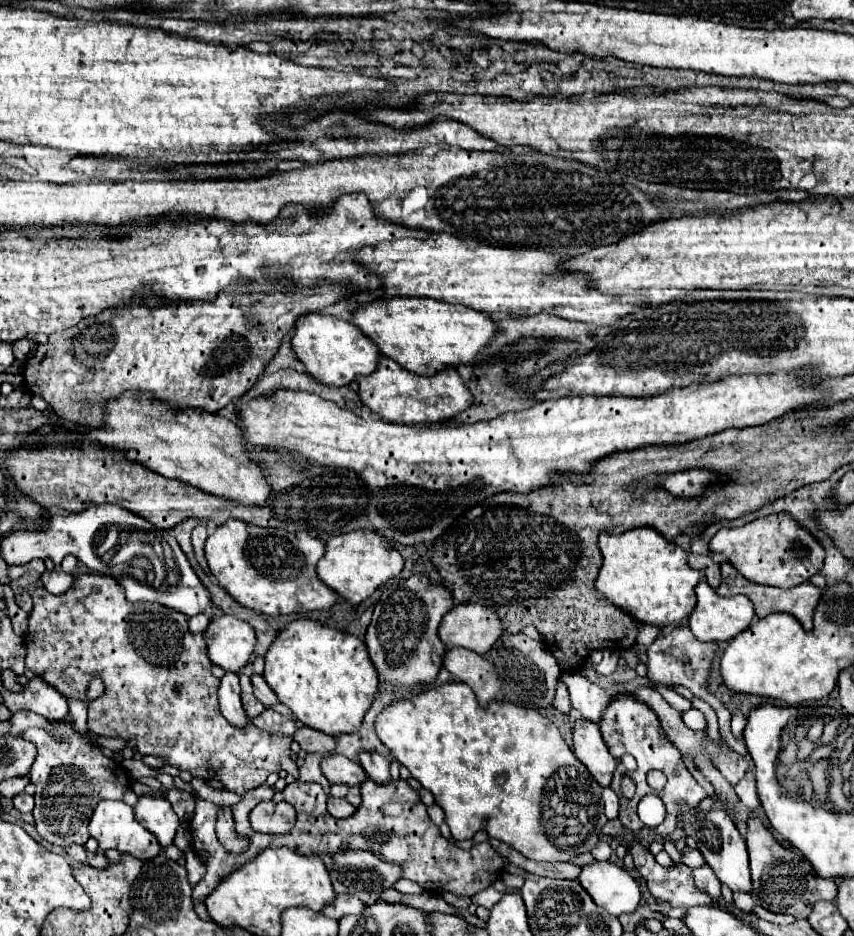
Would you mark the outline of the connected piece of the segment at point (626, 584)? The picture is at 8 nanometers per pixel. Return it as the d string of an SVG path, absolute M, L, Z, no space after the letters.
M639 527L625 531L621 535L615 533L599 533L599 549L603 553L603 567L599 571L599 577L595 581L595 589L615 607L623 609L631 617L635 617L643 625L653 625L653 627L681 627L687 623L695 609L695 585L703 579L703 573L691 569L687 565L687 553L677 547L675 543L669 543L663 535L659 535L651 527Z

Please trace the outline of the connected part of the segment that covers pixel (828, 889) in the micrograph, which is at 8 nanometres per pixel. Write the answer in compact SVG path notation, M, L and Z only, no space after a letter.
M751 817L747 821L747 833L745 833L747 849L749 849L749 861L751 861L751 879L753 879L753 891L751 897L757 905L773 911L773 913L789 913L795 919L809 917L813 905L821 899L835 901L837 897L837 883L831 879L823 879L815 875L809 861L795 849L785 849L775 841L771 831L765 829L761 819Z

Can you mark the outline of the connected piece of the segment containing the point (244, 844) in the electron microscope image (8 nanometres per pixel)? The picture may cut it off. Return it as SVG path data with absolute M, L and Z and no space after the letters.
M221 807L219 809L219 815L217 815L217 837L219 837L219 843L231 855L239 855L239 853L243 853L249 847L249 839L235 831L235 823L233 823L233 815L231 815L229 807Z

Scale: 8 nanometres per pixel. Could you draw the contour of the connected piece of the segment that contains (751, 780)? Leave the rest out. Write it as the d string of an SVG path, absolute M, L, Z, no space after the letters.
M749 761L749 767L747 767L745 777L735 785L735 793L739 795L741 803L743 803L749 811L757 811L757 807L759 807L759 797L757 797L757 791L755 791L755 767L753 767L751 761Z

